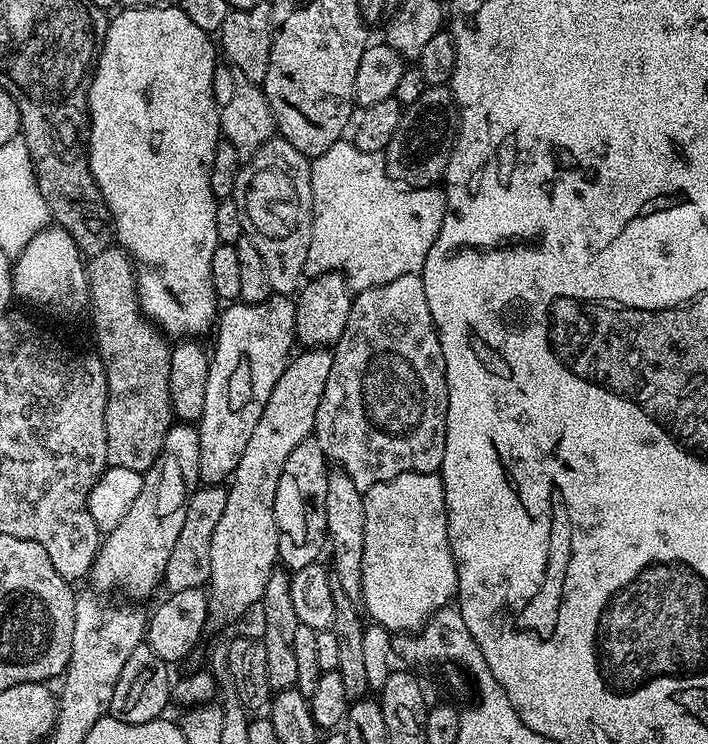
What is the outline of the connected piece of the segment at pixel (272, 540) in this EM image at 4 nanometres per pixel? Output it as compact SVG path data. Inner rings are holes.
M304 348L298 352L282 370L282 378L274 382L270 402L266 402L266 410L262 410L254 434L250 434L242 462L238 462L227 485L226 510L222 510L222 519L210 542L208 614L213 625L235 625L245 609L263 601L266 582L270 582L270 574L278 568L280 531L274 514L278 478L282 466L286 466L286 458L290 458L290 450L313 435L318 402L322 390L326 390L332 365L332 352L328 348Z

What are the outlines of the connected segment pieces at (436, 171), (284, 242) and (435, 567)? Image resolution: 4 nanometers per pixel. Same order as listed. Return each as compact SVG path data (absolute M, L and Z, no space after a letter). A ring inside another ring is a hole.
M433 84L423 89L416 104L400 113L398 130L384 149L384 164L397 181L414 188L431 188L439 185L452 157L458 131L458 109L451 87Z
M273 135L253 156L241 163L231 199L236 201L244 219L244 236L254 242L258 258L262 258L262 266L266 266L266 278L273 293L295 293L302 284L306 250L312 237L312 166L309 157L290 146L283 136Z
M403 472L366 489L364 492L364 513L366 514L366 546L362 550L362 586L360 587L363 611L371 623L381 624L388 632L415 634L423 628L429 616L433 616L440 608L449 607L457 595L456 563L448 541L448 511L444 501L444 484L440 481L439 475L434 472Z

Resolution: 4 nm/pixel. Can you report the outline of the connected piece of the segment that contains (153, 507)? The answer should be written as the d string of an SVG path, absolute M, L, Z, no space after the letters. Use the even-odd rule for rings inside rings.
M176 422L168 429L166 438L162 442L162 450L158 450L158 458L144 473L142 494L126 510L126 518L114 526L114 530L103 537L101 546L96 551L96 559L92 561L90 573L91 587L97 593L108 594L111 588L125 592L127 599L132 602L144 602L144 599L161 585L166 570L166 561L170 558L170 550L174 550L174 541L182 531L182 522L186 519L188 498L201 483L198 470L198 450L200 449L200 434L197 425L192 422Z

